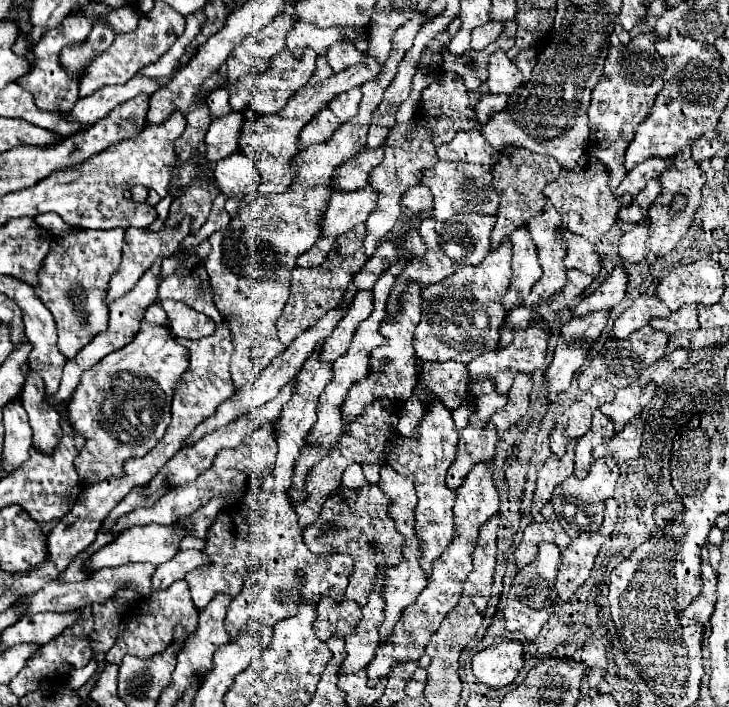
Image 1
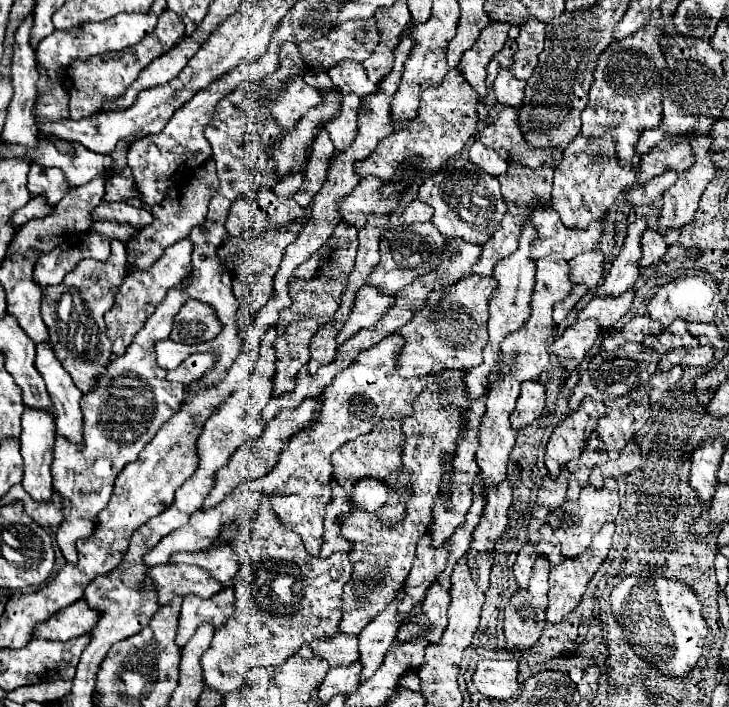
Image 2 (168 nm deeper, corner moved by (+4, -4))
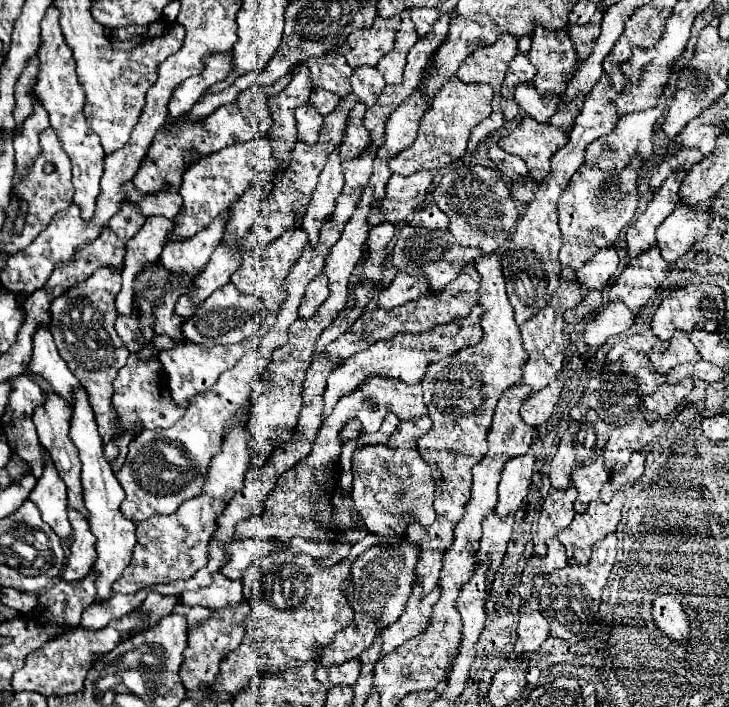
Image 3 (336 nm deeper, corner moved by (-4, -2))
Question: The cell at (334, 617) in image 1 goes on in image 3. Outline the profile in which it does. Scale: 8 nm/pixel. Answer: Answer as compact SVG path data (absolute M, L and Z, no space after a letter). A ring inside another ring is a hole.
M352 659L342 665L334 665L330 669L324 669L326 673L322 675L322 685L326 689L332 689L336 685L354 685L358 675L360 675L360 661ZM326 679L326 681L324 681Z

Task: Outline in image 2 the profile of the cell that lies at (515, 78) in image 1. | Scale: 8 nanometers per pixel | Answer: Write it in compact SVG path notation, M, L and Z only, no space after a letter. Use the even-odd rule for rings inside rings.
M500 69L494 81L494 95L498 103L518 109L524 97L524 81L518 81L508 69Z

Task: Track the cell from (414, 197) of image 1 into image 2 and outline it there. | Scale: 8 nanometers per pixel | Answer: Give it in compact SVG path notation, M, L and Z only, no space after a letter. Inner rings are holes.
M414 199L414 201L410 201L410 203L404 207L402 217L404 217L404 221L406 221L408 225L418 223L418 221L424 223L424 221L430 221L430 219L432 219L432 209L430 209L430 205Z

